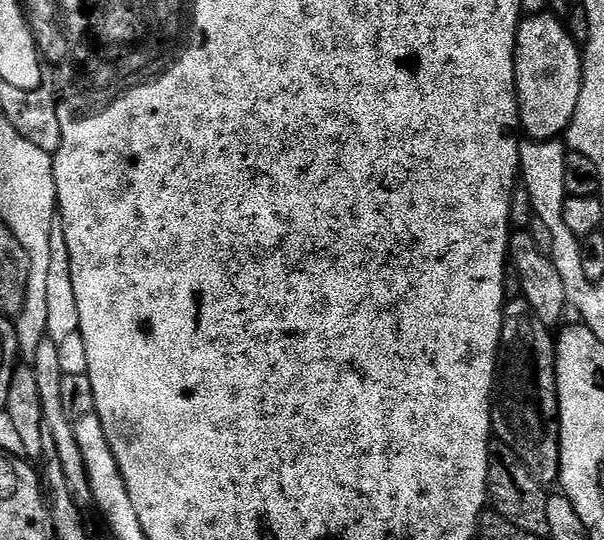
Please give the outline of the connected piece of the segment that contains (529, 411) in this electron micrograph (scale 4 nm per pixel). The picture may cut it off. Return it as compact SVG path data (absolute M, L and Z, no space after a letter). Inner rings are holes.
M517 297L516 300L509 302L504 309L504 334L503 338L506 342L501 346L498 356L498 367L503 374L498 379L498 394L494 399L494 410L492 412L492 421L494 424L495 434L498 436L499 442L508 443L520 455L520 460L526 464L528 470L540 480L541 484L549 485L555 484L560 478L560 398L558 397L558 389L556 388L556 345L554 342L554 335L551 335L549 324L537 319L532 312L532 306L529 305L527 299Z

